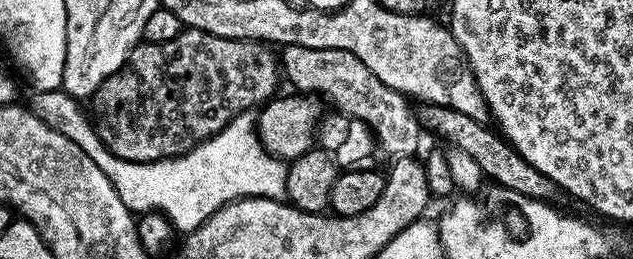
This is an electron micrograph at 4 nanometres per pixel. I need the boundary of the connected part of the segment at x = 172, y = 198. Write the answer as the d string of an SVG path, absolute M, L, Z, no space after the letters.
M62 88L33 91L31 95L27 109L91 157L131 213L158 211L182 234L200 228L208 216L238 198L286 198L287 163L283 159L273 158L260 144L253 113L238 114L220 132L184 154L154 162L134 162L116 156L103 144L93 121L79 107L79 101Z

